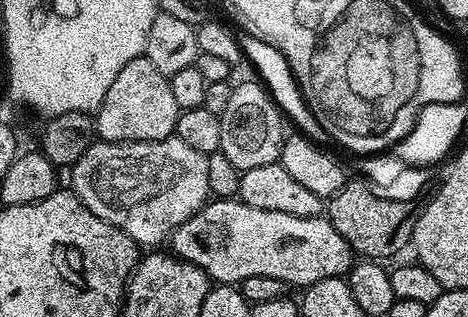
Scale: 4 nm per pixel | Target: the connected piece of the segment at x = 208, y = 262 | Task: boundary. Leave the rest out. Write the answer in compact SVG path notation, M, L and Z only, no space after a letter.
M214 198L188 222L184 222L172 233L173 255L179 260L187 260L204 270L211 281L219 284L241 285L244 278L263 276L276 278L287 286L296 286L301 290L312 282L320 282L320 278L333 276L345 277L356 260L356 253L340 238L340 234L332 226L332 222L322 214L316 216L293 216L280 214L280 210L256 210L256 206L248 206L237 198Z

